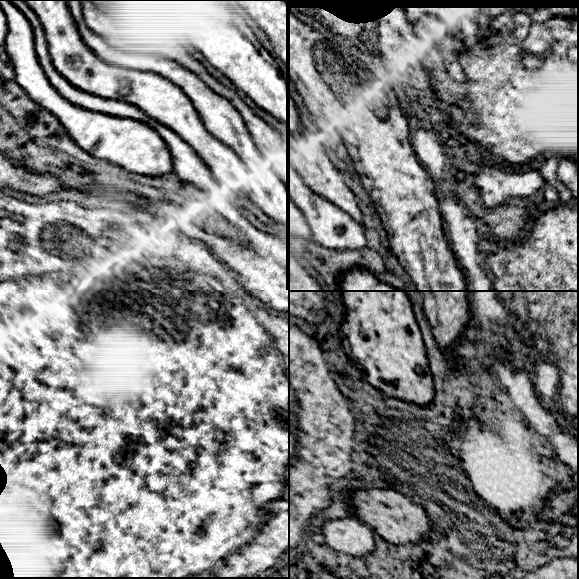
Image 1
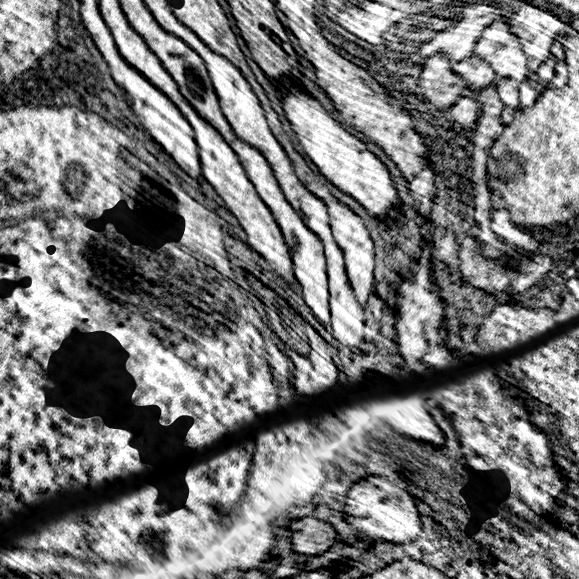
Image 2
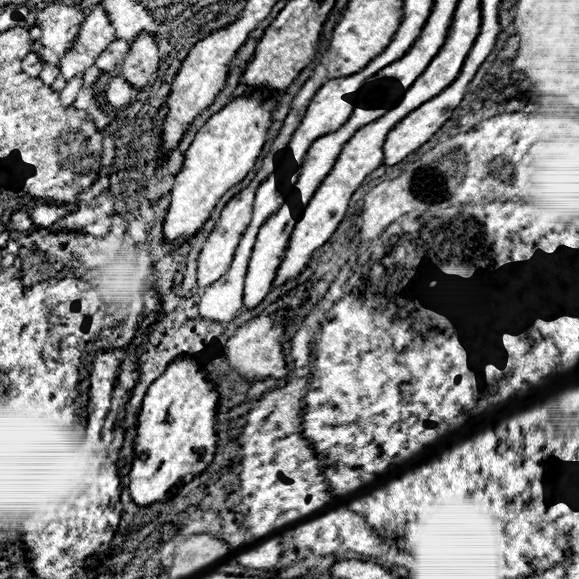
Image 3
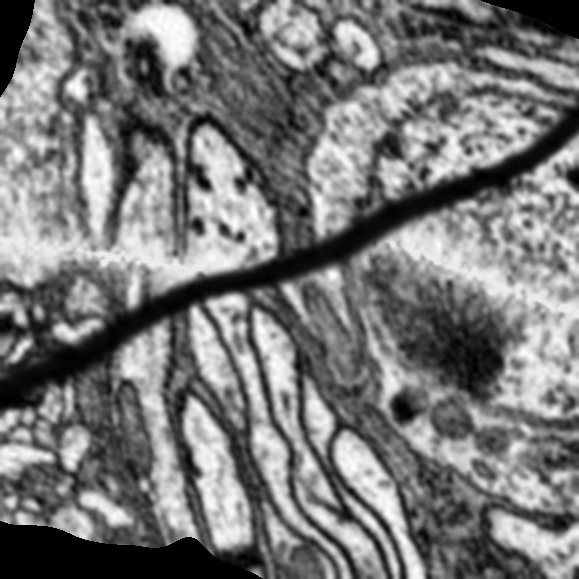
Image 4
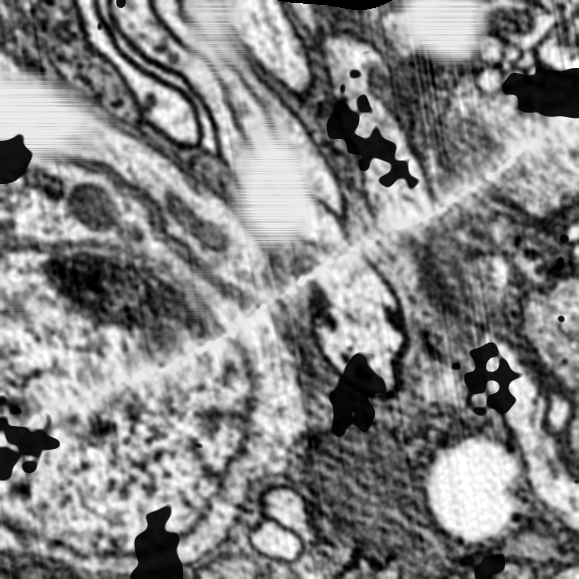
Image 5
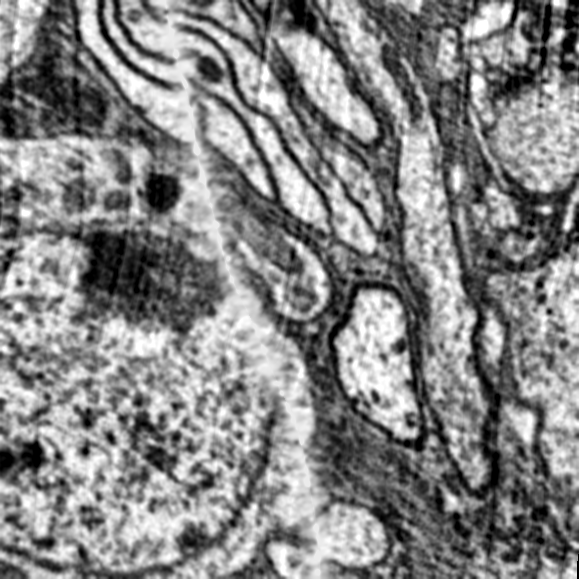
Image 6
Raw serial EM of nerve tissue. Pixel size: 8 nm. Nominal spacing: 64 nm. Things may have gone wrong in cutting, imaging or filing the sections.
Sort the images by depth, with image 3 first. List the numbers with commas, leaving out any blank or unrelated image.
3, 2, 6, 4, 1, 5

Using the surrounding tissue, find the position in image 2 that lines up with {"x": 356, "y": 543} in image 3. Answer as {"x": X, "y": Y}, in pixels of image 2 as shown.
{"x": 223, "y": 559}

